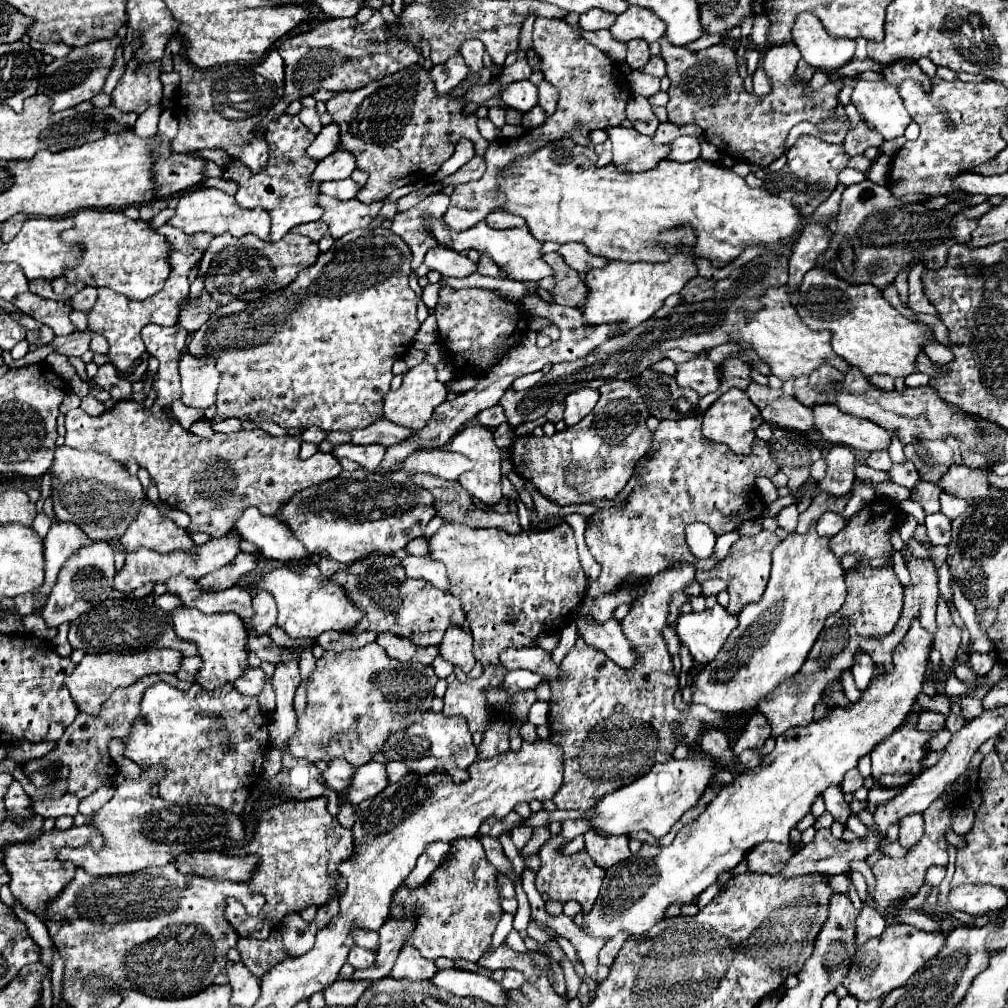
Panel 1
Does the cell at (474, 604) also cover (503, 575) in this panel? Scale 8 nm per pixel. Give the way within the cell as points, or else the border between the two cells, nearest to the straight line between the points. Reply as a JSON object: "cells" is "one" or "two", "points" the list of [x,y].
{"cells":"one","points":[[489,588]]}

